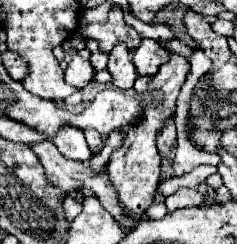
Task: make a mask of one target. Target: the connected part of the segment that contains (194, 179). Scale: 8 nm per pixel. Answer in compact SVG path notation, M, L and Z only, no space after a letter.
M197 166L197 168L193 168L189 174L183 174L183 176L179 176L179 178L173 178L173 180L167 180L171 186L171 190L175 192L175 190L179 190L179 188L183 188L183 186L187 186L187 188L195 188L195 186L199 186L207 176L211 176L211 174L215 174L217 172L217 166Z

